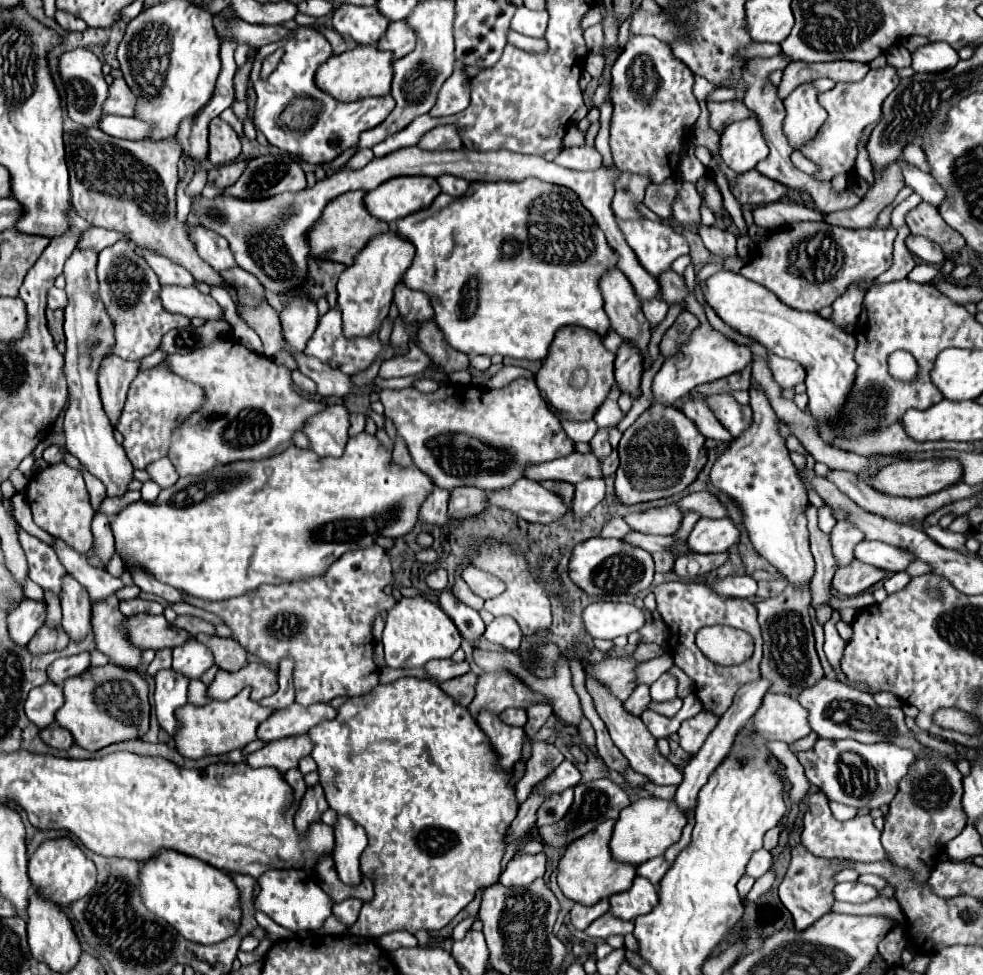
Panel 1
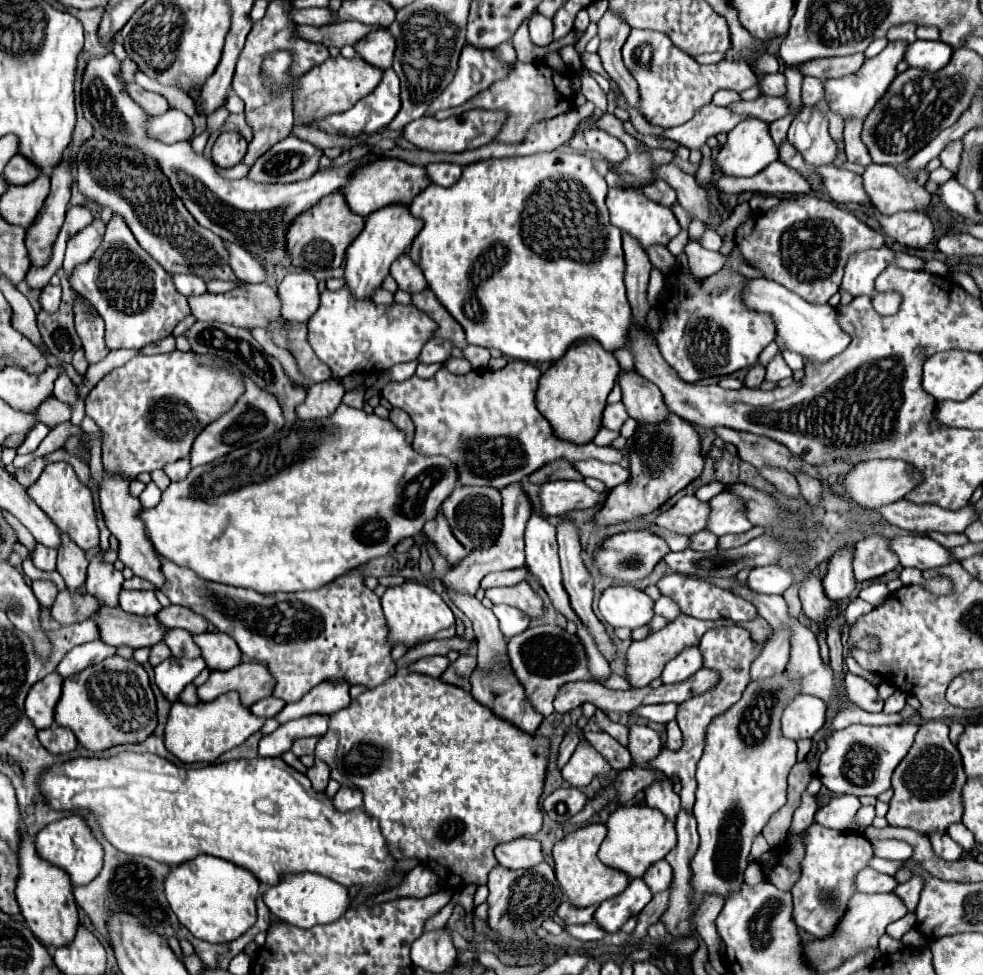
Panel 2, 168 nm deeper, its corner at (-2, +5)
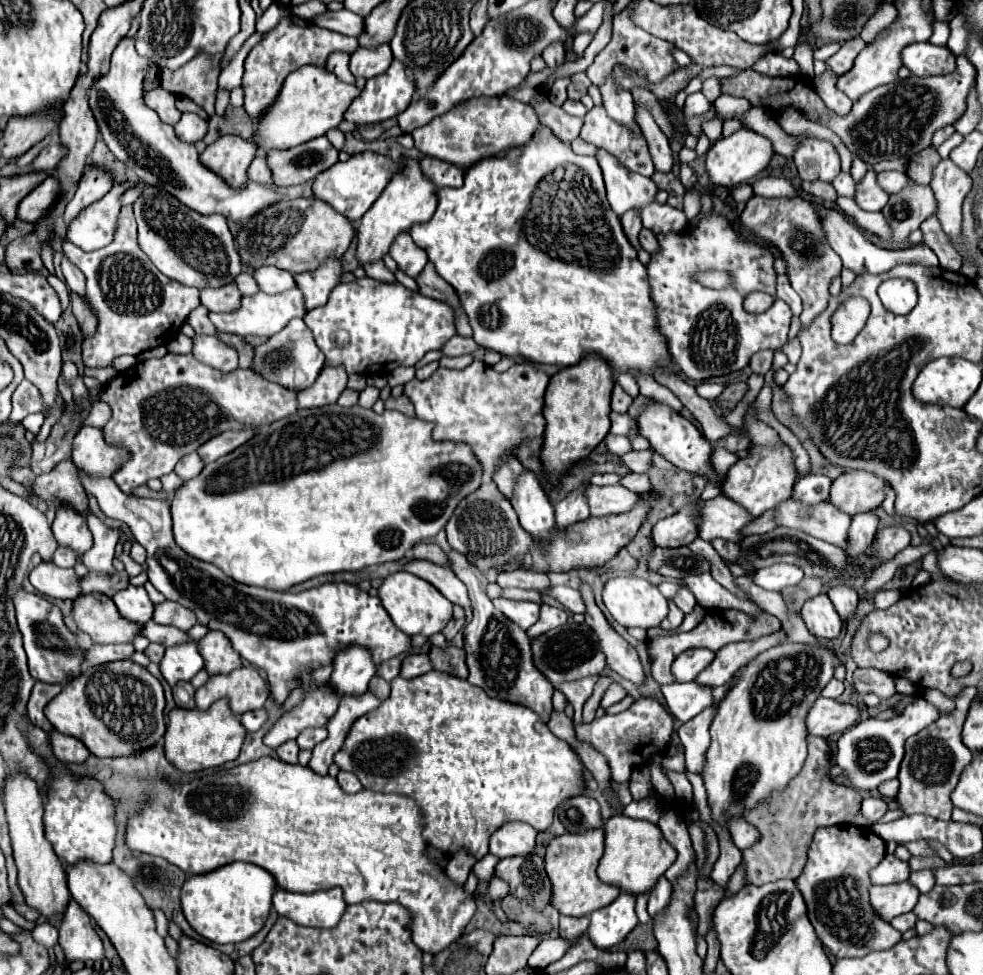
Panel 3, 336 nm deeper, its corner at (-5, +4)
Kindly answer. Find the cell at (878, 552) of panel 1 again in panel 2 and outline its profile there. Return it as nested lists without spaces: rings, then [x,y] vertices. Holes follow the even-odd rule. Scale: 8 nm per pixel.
[[[927,535],[893,537],[889,541],[889,549],[899,557],[899,563],[903,567],[917,567],[921,571],[953,561],[949,557],[949,551],[933,539],[929,539]]]

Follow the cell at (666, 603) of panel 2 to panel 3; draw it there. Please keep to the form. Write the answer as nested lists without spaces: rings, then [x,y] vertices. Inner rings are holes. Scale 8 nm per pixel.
[[[682,588],[682,590],[680,590],[672,600],[676,602],[676,606],[678,606],[684,614],[692,612],[692,608],[696,606],[696,598],[694,598],[694,594],[692,594],[690,590],[686,590],[686,588]]]

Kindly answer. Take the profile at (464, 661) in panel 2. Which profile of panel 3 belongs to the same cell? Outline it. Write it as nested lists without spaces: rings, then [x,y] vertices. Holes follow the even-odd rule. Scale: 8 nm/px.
[[[430,646],[428,658],[430,658],[434,670],[448,672],[448,674],[458,676],[458,678],[468,678],[468,668],[466,668],[466,662],[464,662],[466,652],[462,648],[456,648],[456,646],[446,646],[446,648]]]

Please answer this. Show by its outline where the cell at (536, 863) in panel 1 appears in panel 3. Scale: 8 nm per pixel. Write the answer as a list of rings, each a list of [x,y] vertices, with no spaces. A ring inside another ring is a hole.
[[[506,822],[490,836],[490,854],[498,858],[528,856],[536,846],[536,834],[526,822]]]

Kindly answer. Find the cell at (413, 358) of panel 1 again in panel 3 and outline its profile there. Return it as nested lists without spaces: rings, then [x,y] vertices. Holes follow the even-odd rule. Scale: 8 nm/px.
[[[454,336],[446,346],[442,348],[444,356],[462,356],[462,354],[474,354],[480,346],[474,342],[474,338],[464,338],[464,336]]]

